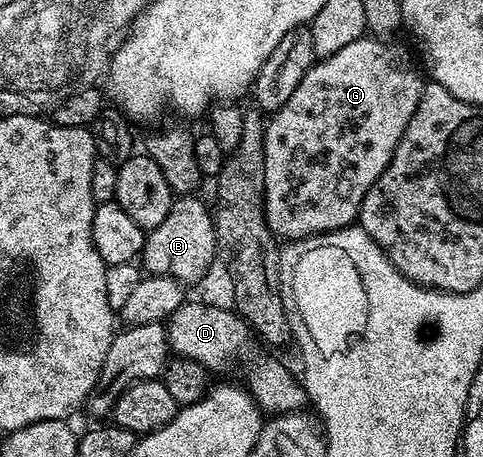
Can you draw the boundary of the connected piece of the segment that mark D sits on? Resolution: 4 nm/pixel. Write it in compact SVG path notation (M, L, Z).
M193 301L182 303L180 309L176 309L176 313L171 315L168 320L169 350L175 356L200 361L200 365L204 365L206 370L211 373L228 370L237 361L238 354L242 354L242 371L246 374L246 380L244 380L245 386L263 412L276 416L287 415L290 411L303 410L307 406L308 400L306 388L300 382L299 376L295 372L293 375L280 360L273 359L272 356L265 355L262 351L250 351L252 332L246 320L241 315L235 313L233 310L230 311L225 311L222 307L213 307L210 303L193 303Z

